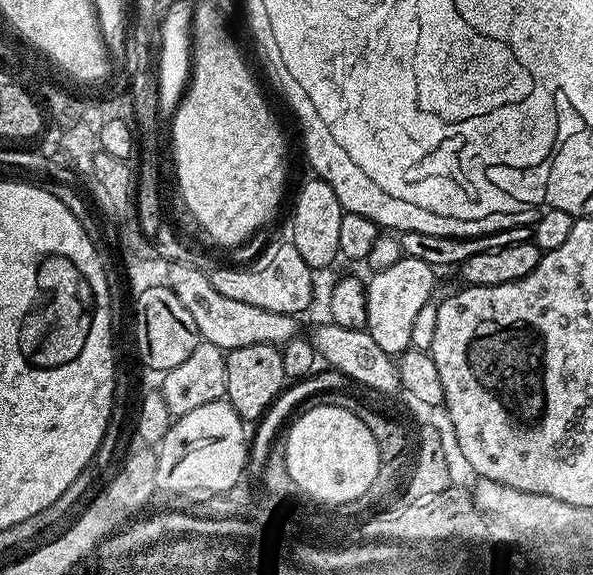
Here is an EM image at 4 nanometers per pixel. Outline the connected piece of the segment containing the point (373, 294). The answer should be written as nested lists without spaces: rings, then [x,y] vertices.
[[[404,255],[398,261],[385,265],[373,278],[368,278],[365,294],[367,295],[367,323],[365,329],[390,355],[400,355],[414,344],[413,328],[433,293],[434,266],[423,263],[423,259],[411,259]]]

